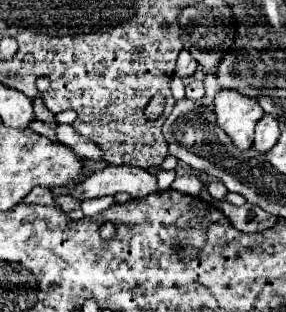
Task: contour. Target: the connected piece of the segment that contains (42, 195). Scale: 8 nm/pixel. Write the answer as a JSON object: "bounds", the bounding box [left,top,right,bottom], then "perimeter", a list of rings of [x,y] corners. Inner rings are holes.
{"bounds":[22,187,56,207],"perimeter":[[[34,187],[34,189],[30,191],[30,195],[26,195],[22,201],[24,201],[24,203],[46,205],[46,207],[54,207],[54,205],[56,205],[56,203],[54,203],[54,197],[52,197],[52,193],[50,193],[50,189],[46,189],[46,187]]]}

